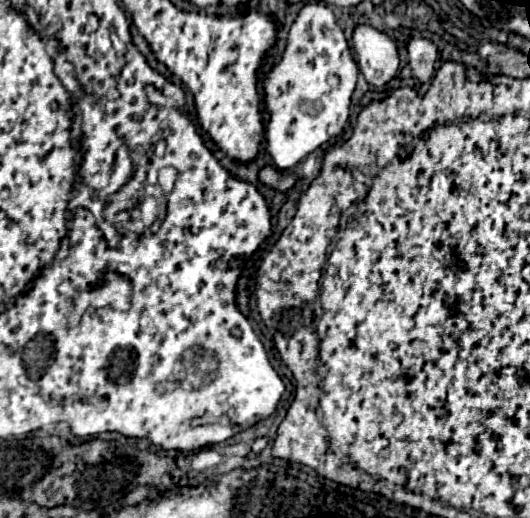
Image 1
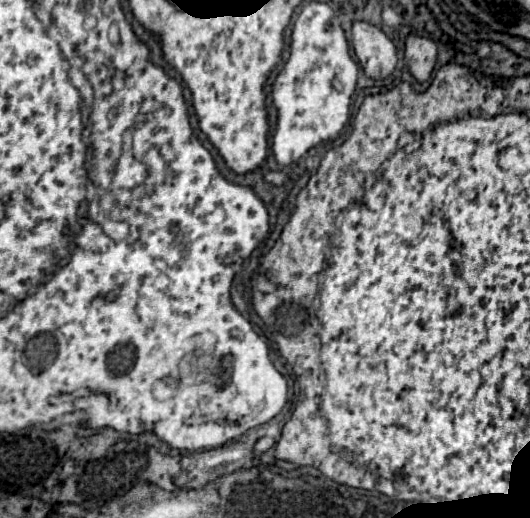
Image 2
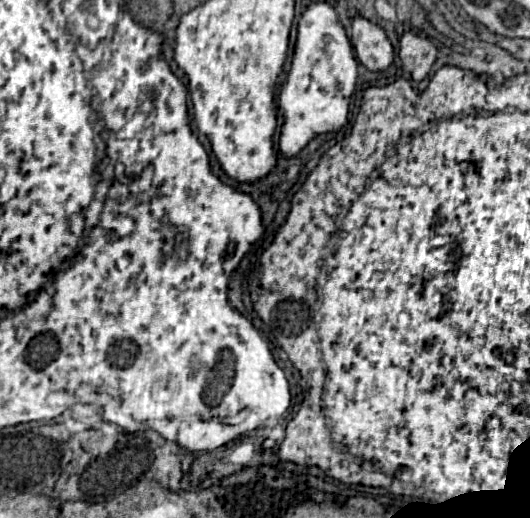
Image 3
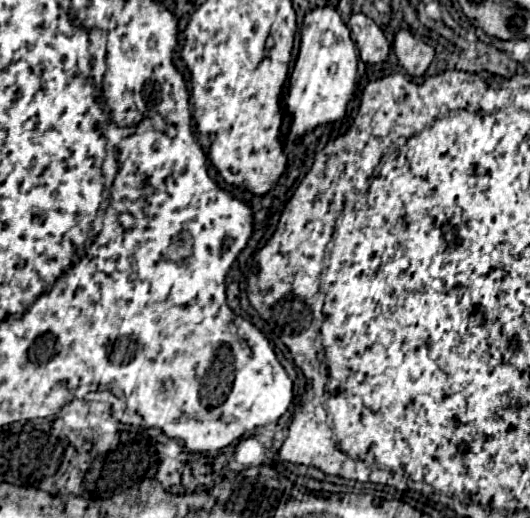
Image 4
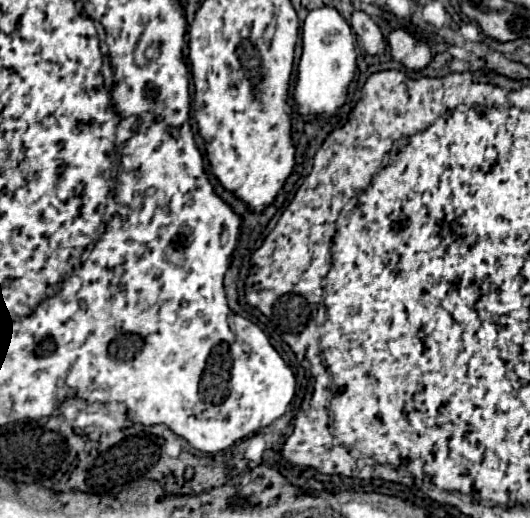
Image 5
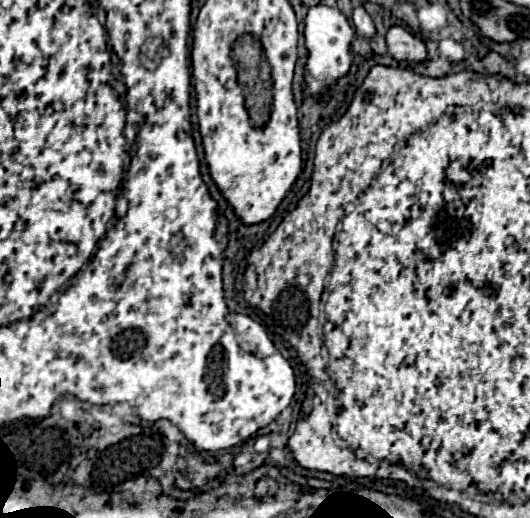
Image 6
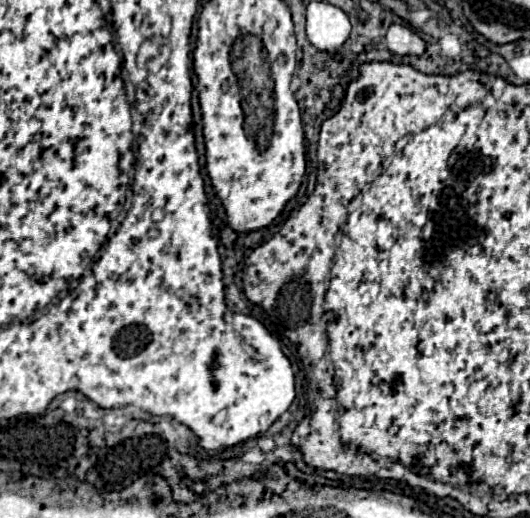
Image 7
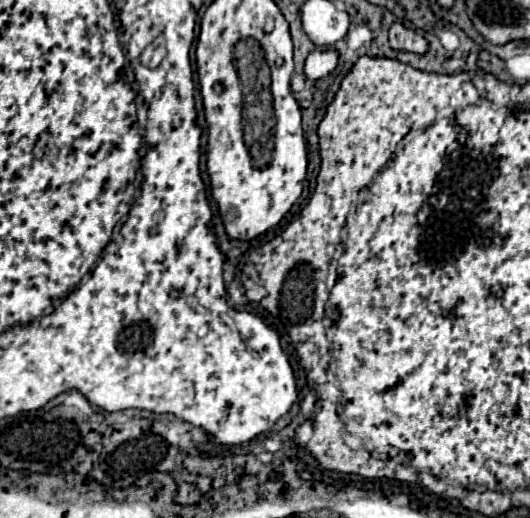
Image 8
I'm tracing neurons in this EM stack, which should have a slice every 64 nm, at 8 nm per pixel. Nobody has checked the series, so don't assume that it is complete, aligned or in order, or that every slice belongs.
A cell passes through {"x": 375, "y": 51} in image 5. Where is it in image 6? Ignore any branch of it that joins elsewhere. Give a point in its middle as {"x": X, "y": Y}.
{"x": 364, "y": 24}

